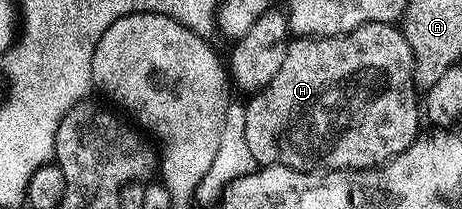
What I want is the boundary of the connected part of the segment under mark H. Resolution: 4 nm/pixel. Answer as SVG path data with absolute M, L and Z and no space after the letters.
M369 22L347 34L337 34L334 38L295 37L286 47L284 64L280 64L276 76L272 76L272 80L268 80L266 87L253 95L245 103L245 107L244 136L248 139L248 149L259 167L287 166L293 170L325 172L327 170L373 170L376 166L385 166L387 160L411 146L420 133L420 127L418 127L420 94L414 84L412 48L408 48L408 40L402 35L401 29L389 22Z

